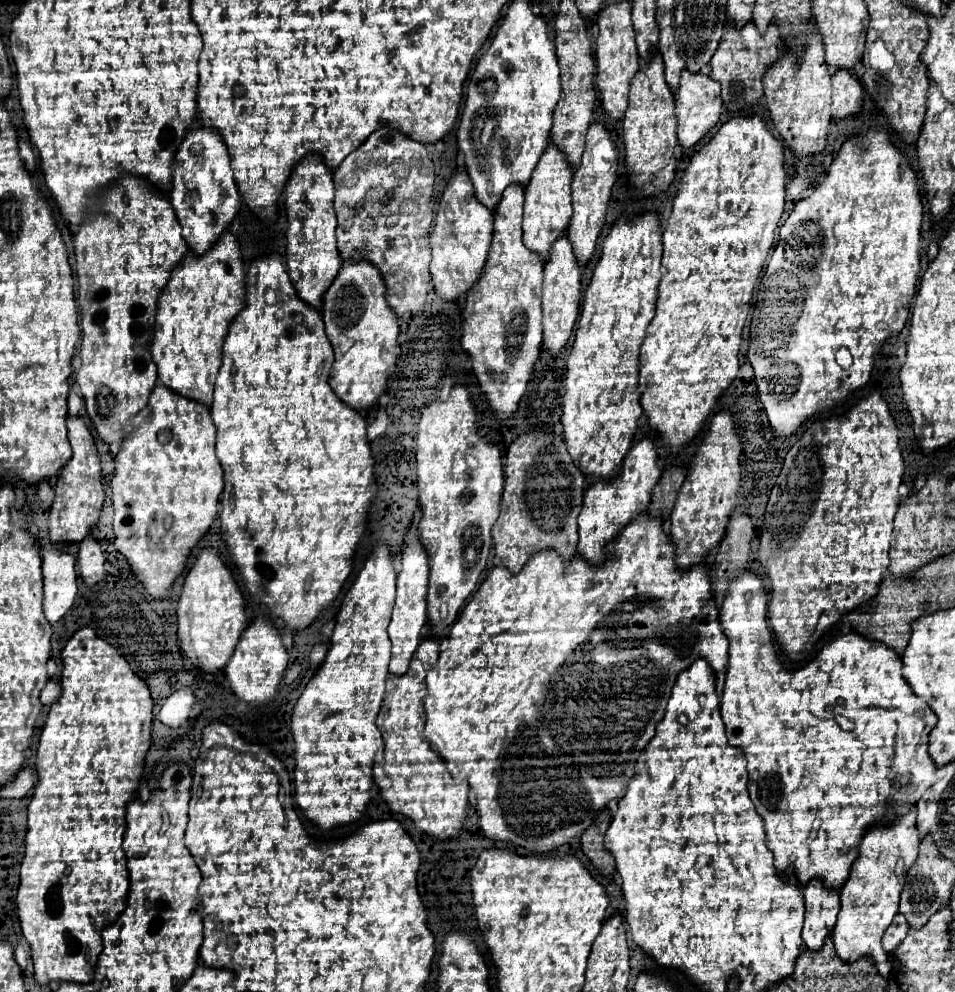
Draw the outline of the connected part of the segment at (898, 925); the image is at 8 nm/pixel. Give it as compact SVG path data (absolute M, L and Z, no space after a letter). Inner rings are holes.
M897 914L895 920L893 920L893 924L885 930L885 936L883 936L883 948L885 948L889 954L893 954L893 952L897 950L897 946L905 940L907 930L909 930L909 926L907 926L905 916L903 916L903 914Z

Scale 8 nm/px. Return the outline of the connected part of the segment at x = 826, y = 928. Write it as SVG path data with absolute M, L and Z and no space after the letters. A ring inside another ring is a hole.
M811 880L805 886L803 894L805 894L803 942L809 950L821 950L825 938L831 936L837 922L839 892L827 890L819 880Z

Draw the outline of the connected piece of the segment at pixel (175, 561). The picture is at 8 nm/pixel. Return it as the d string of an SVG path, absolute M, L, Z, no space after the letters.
M157 384L147 408L133 420L133 434L121 444L111 490L115 508L113 544L127 558L131 574L143 584L145 592L153 600L163 600L169 596L177 576L185 570L191 550L209 532L217 516L219 494L223 490L223 470L215 456L215 426L209 408L193 400L183 400L169 388Z

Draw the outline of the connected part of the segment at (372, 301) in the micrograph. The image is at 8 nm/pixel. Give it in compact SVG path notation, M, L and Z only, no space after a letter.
M365 260L345 262L337 280L323 296L321 316L335 350L335 362L329 370L333 392L353 410L369 410L385 392L389 374L395 368L399 338L399 320L385 300L385 284L379 270Z

